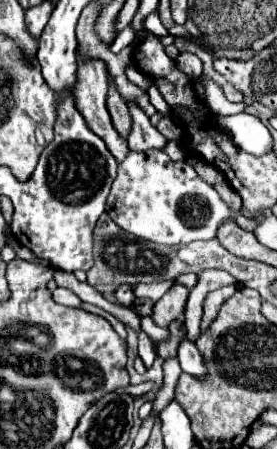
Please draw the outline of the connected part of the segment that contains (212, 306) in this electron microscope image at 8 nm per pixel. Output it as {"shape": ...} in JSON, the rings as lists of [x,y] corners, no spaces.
{"shape":[[[226,285],[226,287],[220,287],[220,289],[212,291],[212,293],[208,293],[208,297],[206,297],[206,301],[204,301],[204,315],[202,315],[200,333],[202,333],[204,329],[208,329],[208,325],[212,323],[212,319],[216,319],[216,313],[218,313],[222,301],[228,299],[228,297],[232,297],[234,293],[236,293],[236,285]]]}

